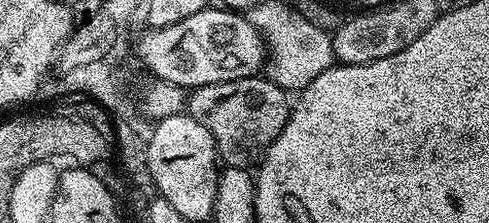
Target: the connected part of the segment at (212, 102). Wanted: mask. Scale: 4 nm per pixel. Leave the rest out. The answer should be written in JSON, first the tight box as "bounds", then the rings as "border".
{"bounds":[186,74,289,168],"border":[[[264,74],[194,88],[186,96],[187,115],[210,130],[216,155],[229,168],[248,168],[248,160],[259,161],[286,126],[289,111],[289,93]]]}

